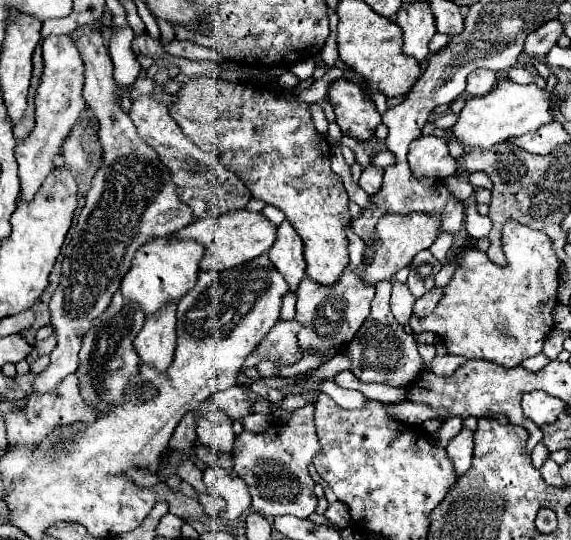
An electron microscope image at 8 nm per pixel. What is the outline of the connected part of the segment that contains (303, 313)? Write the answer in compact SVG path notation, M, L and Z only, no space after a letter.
M348 227L348 239L350 239L350 265L346 267L344 275L340 277L336 285L326 287L326 285L310 281L308 277L302 279L302 283L298 285L296 321L302 325L302 331L298 333L298 343L302 351L314 351L322 357L330 357L336 349L346 347L354 339L356 331L362 327L364 319L370 315L374 287L364 285L364 281L360 281L354 275L354 269L360 265L364 243L360 241L360 237L356 237L356 233L350 227Z

